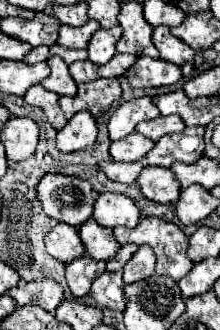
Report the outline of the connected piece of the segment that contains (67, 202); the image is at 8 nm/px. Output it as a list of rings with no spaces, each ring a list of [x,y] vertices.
[[[58,173],[44,175],[36,193],[46,215],[72,227],[80,227],[92,215],[92,205],[98,195],[88,181]]]

